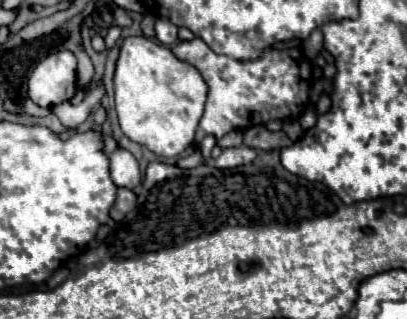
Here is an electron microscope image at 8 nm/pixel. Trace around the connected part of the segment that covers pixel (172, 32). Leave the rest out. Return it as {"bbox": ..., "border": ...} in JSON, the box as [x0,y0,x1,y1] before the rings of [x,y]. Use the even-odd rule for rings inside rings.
{"bbox":[156,18,178,46],"border":[[[158,18],[158,22],[156,22],[156,38],[166,46],[176,44],[178,42],[178,26],[174,26],[166,18]]]}

